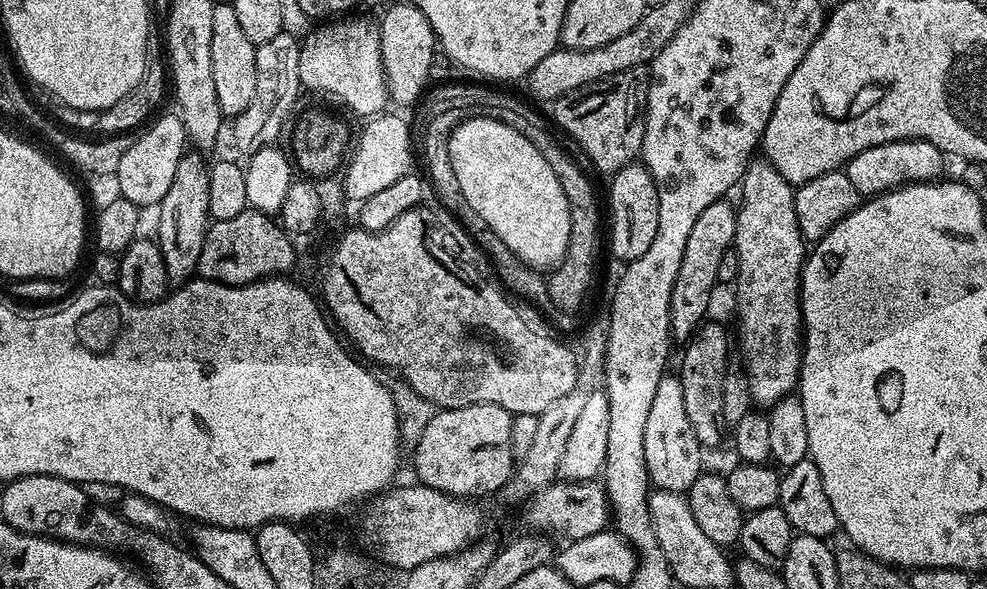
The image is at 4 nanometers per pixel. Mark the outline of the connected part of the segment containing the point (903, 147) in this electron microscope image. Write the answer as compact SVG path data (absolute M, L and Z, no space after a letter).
M895 140L882 146L870 146L870 150L854 154L854 158L848 160L842 171L850 178L860 197L871 198L881 196L883 192L891 192L894 188L903 188L906 184L935 181L943 173L940 171L944 168L944 160L945 153L939 152L930 142Z

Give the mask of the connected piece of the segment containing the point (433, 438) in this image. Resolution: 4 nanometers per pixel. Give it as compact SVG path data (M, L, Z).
M475 404L461 408L446 408L436 410L426 422L426 430L417 438L414 445L416 451L416 476L421 484L430 486L447 496L461 498L480 498L483 492L499 493L512 477L514 471L514 457L510 446L510 430L512 429L513 413L502 406L493 404Z

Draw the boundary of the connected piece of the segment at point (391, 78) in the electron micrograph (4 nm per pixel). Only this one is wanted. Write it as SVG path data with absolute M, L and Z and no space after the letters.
M410 2L392 4L383 9L384 17L378 20L380 45L382 46L382 66L384 81L388 87L391 103L412 104L423 97L429 87L430 62L438 50L436 35L426 22L426 14Z

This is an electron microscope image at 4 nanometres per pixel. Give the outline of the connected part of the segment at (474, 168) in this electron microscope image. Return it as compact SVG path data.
M472 114L461 119L460 123L452 129L448 139L450 150L450 166L454 166L454 175L458 178L458 186L462 186L462 195L466 202L482 218L484 227L494 230L510 250L523 264L537 270L551 270L568 255L568 246L572 242L572 223L570 222L570 206L566 194L562 190L562 182L558 174L538 154L534 142L518 130L506 126L495 115Z

